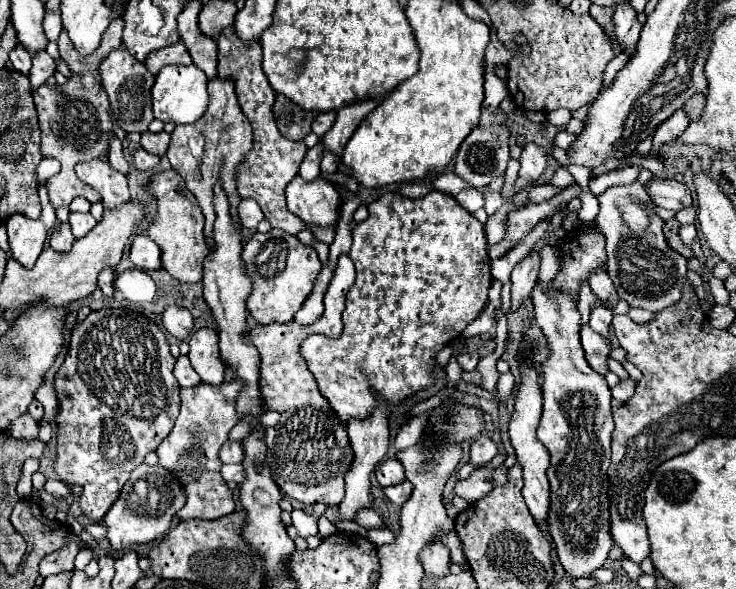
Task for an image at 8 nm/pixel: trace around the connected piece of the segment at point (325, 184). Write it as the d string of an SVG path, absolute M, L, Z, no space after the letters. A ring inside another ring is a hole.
M297 175L287 185L287 205L289 211L305 223L333 227L339 219L337 209L341 205L341 197L329 179L317 177L313 181L305 181Z

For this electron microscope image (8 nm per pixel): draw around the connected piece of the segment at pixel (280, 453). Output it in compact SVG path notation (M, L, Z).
M341 255L337 269L325 293L325 313L311 325L271 323L255 325L247 331L247 341L257 347L263 369L263 407L279 413L279 423L265 431L263 441L267 445L267 457L255 467L269 467L269 473L281 493L301 503L323 501L329 507L339 503L345 495L345 473L353 461L353 449L349 445L347 429L337 413L329 407L329 401L321 395L313 373L307 369L301 357L301 341L311 333L323 333L331 339L339 339L343 333L341 313L345 309L345 295L355 281L355 267L347 255Z

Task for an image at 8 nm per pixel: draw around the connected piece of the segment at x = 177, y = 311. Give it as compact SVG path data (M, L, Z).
M171 305L163 311L163 325L175 339L187 339L193 333L191 313L177 305Z

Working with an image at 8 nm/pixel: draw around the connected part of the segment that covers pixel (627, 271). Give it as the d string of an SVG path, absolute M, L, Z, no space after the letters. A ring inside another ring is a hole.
M635 181L631 185L611 187L597 197L599 199L599 215L595 217L595 225L607 237L607 259L609 259L607 273L613 279L613 285L615 285L619 297L623 301L627 301L629 307L641 307L641 309L659 313L665 307L671 307L673 303L679 301L681 289L685 283L687 261L683 255L675 253L667 245L667 239L663 233L664 221L661 217L657 217L657 213L651 211L651 207L647 207L649 217L651 217L651 225L647 231L633 233L625 225L625 221L617 209L617 203L625 197L631 197L637 201L649 201L649 195L639 181Z

